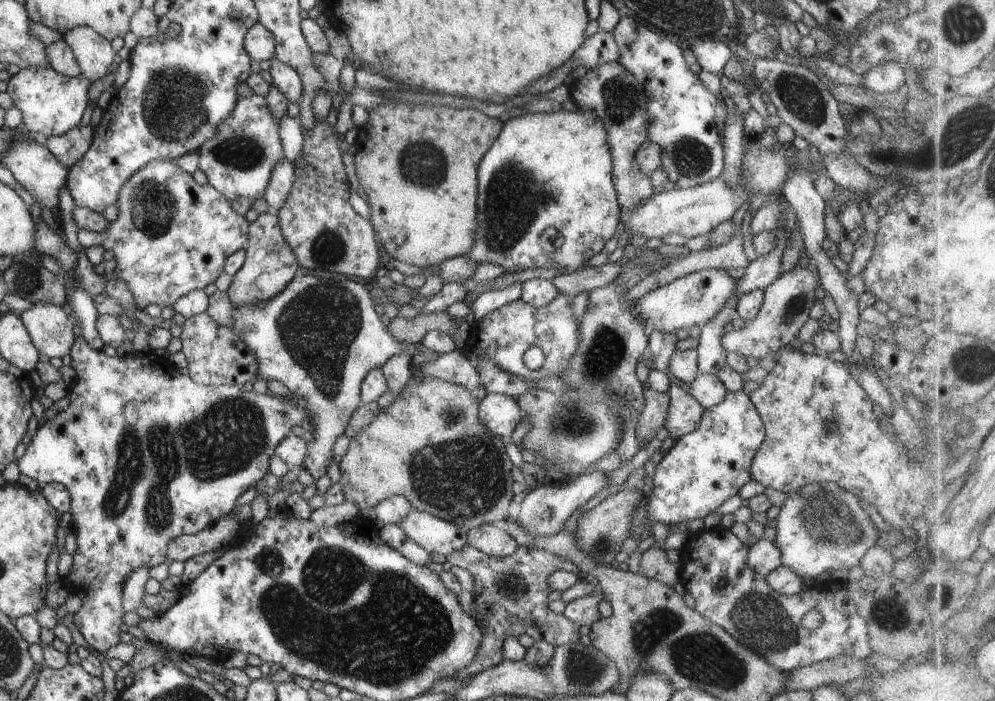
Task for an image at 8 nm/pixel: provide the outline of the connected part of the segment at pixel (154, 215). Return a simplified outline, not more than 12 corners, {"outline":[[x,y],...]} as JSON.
{"outline":[[154,159],[123,184],[102,245],[140,310],[222,274],[250,222]]}

